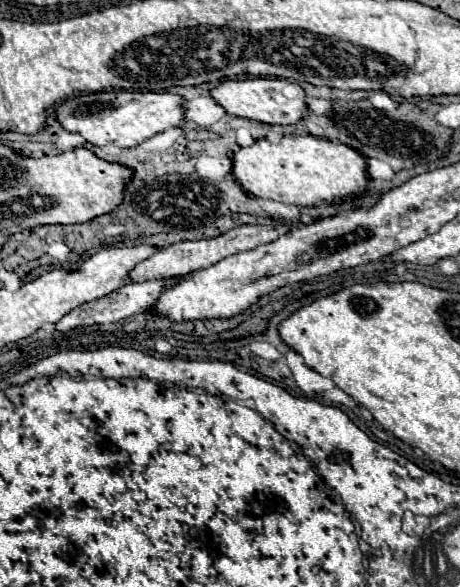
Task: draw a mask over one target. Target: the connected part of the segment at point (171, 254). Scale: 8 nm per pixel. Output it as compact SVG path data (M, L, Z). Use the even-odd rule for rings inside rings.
M245 224L245 226L237 226L217 238L209 238L209 240L195 240L195 242L177 242L177 244L171 244L167 248L161 248L157 250L151 258L139 262L139 266L135 266L135 270L131 270L129 274L129 280L131 282L145 282L145 280L161 280L161 278L175 278L175 276L185 276L193 270L199 270L199 268L207 268L207 266L213 266L215 262L231 256L231 254L237 254L237 252L243 252L243 250L251 250L259 244L265 244L265 242L271 242L271 240L277 240L281 234L289 232L291 228L295 226L251 226L251 224Z

